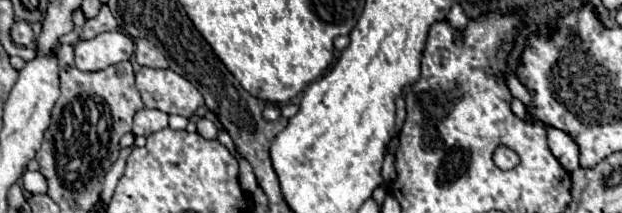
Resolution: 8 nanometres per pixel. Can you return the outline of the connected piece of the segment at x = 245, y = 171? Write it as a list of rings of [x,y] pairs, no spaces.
[[[243,157],[239,159],[239,185],[243,187],[245,195],[251,195],[257,189],[257,179],[253,175],[253,169]]]

